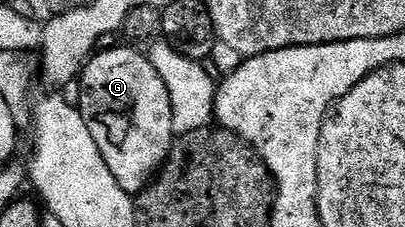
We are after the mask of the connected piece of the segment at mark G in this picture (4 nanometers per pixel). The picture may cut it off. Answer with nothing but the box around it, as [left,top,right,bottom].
[78,44,174,195]

